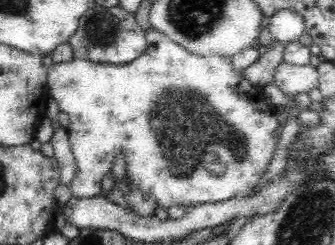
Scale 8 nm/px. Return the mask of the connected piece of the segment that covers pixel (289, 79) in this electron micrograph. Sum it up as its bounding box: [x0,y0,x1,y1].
[272,62,319,95]

